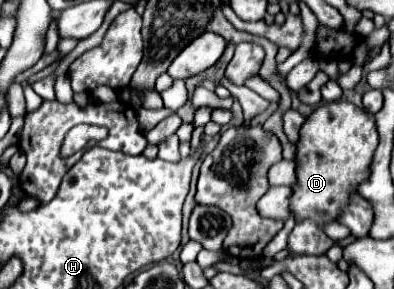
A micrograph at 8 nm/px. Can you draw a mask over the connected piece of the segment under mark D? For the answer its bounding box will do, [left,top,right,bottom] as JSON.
[290,101,378,227]

